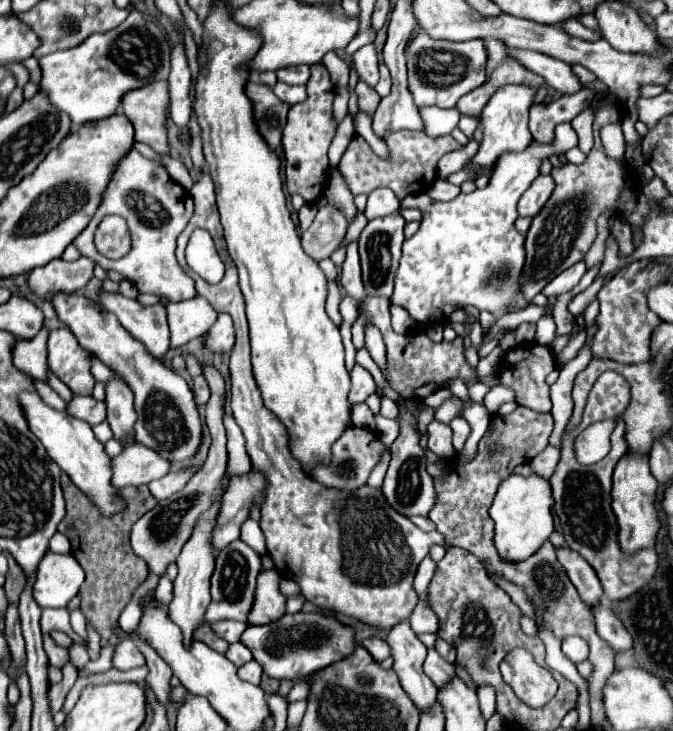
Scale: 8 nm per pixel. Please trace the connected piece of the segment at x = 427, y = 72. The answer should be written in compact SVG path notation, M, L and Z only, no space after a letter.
M419 30L413 42L407 46L407 70L409 70L409 90L417 106L439 106L455 108L457 100L475 90L485 82L485 62L487 50L483 40L471 42L447 42L433 40L425 30Z

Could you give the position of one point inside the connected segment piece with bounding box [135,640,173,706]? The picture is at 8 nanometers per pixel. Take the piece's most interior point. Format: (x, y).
(159, 678)

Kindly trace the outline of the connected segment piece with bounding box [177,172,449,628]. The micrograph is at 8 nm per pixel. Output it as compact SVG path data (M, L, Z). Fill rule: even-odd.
M207 172L199 174L191 196L195 200L195 214L177 240L177 262L195 280L197 294L207 298L217 312L227 312L235 324L237 342L231 352L231 410L235 422L243 430L247 454L251 456L255 470L261 470L267 476L267 500L261 506L261 530L275 570L281 578L297 582L303 596L321 610L341 612L369 626L391 628L395 622L409 618L417 606L419 598L413 590L413 578L419 562L429 554L433 544L441 544L443 548L449 546L437 530L435 536L421 532L409 518L393 510L381 490L365 486L341 500L339 490L325 488L307 478L299 462L291 458L291 452L287 450L286 428L271 410L265 408L255 376L251 374L243 294L237 284L235 264L227 254L215 206L213 182ZM191 226L209 230L215 240L217 252L225 264L225 278L219 284L207 284L185 264L185 246L191 236Z

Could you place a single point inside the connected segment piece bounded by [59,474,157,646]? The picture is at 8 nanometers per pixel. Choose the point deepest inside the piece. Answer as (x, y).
(101, 545)

